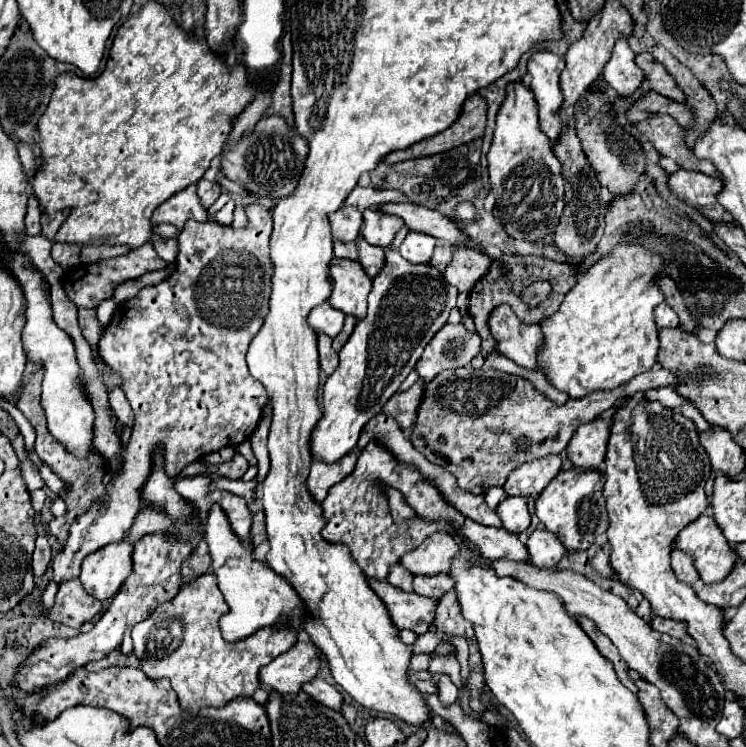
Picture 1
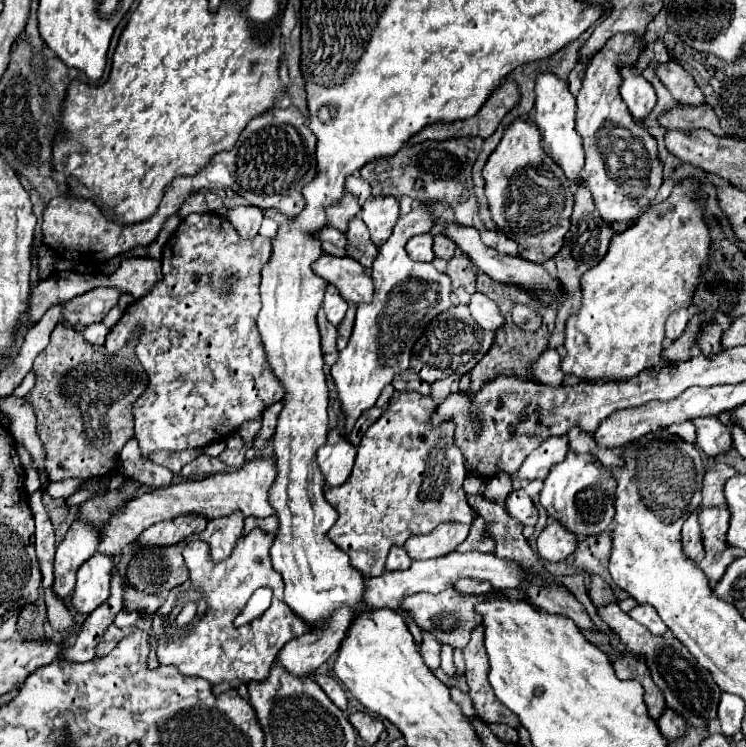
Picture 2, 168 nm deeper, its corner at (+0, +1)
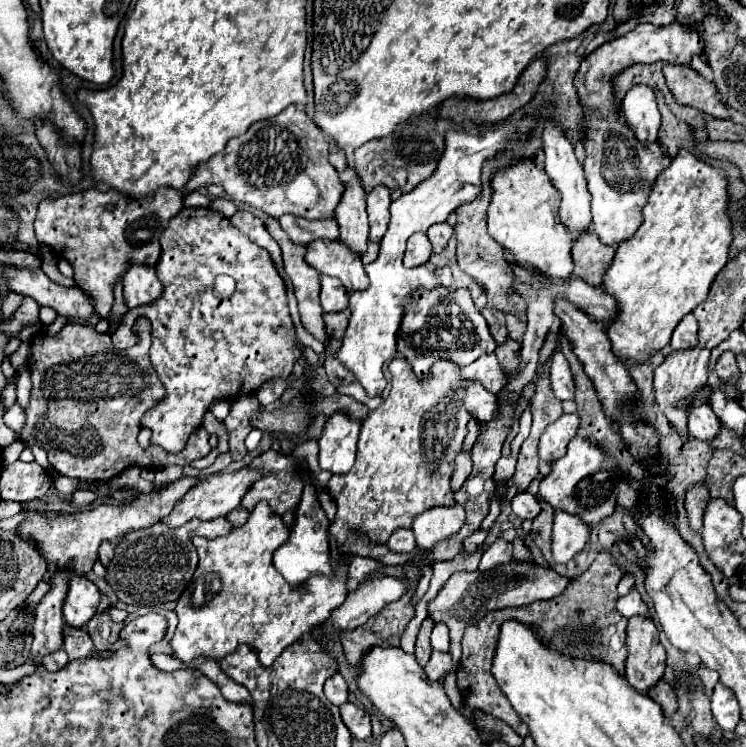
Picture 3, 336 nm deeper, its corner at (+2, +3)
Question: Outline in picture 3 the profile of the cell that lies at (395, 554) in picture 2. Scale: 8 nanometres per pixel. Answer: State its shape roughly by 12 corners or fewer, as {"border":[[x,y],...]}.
{"border":[[396,530],[386,546],[408,554],[416,548],[412,530]]}

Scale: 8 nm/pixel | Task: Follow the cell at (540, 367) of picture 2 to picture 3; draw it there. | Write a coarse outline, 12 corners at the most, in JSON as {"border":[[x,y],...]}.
{"border":[[554,352],[550,386],[554,396],[570,400],[574,380],[566,358]]}

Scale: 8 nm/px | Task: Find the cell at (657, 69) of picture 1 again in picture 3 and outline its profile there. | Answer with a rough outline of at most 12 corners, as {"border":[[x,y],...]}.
{"border":[[666,64],[678,104],[730,118],[714,84],[692,68]]}

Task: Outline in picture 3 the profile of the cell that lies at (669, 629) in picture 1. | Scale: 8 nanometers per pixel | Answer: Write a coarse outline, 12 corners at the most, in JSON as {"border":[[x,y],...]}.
{"border":[[636,590],[618,598],[616,610],[626,618],[650,618]]}

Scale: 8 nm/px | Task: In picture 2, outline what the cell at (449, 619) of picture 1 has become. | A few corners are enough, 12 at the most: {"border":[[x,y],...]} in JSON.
{"border":[[458,580],[454,588],[462,594],[490,594],[486,580]]}

